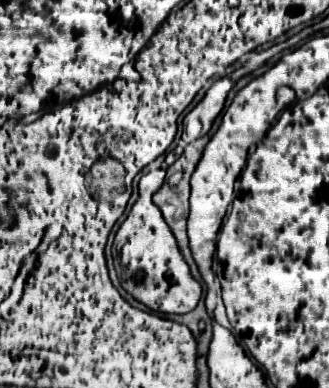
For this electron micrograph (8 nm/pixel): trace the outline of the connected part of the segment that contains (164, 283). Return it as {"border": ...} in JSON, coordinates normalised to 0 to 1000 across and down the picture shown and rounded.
{"border":[[[495,428],[426,459],[426,510],[401,531],[389,562],[359,588],[340,655],[353,701],[383,753],[395,753],[413,773],[444,784],[468,804],[565,809],[596,794],[614,763],[614,737],[578,706],[578,691],[535,629],[529,603],[505,582],[492,546],[462,521],[462,500],[492,479],[505,438]]]}

